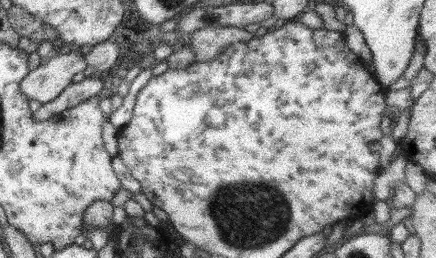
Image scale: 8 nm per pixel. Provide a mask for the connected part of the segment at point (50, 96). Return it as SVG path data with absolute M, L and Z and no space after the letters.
M80 46L69 53L53 56L45 66L30 71L19 85L27 98L45 104L53 101L71 82L73 75L85 71L86 60Z

